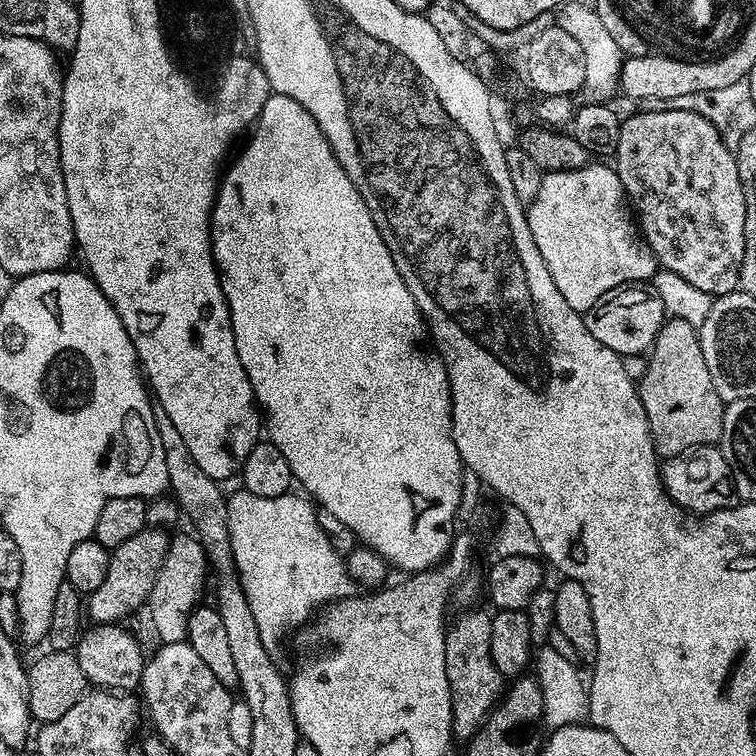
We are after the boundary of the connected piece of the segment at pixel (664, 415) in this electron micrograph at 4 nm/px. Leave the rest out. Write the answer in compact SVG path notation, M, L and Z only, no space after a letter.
M682 318L665 319L656 335L656 343L647 353L648 365L644 368L644 377L639 377L638 391L640 401L646 410L646 422L650 426L652 445L657 457L671 458L683 456L691 448L706 448L720 443L722 422L726 401L714 390L714 378L706 367L706 358L702 358L702 346L697 325L684 322Z

